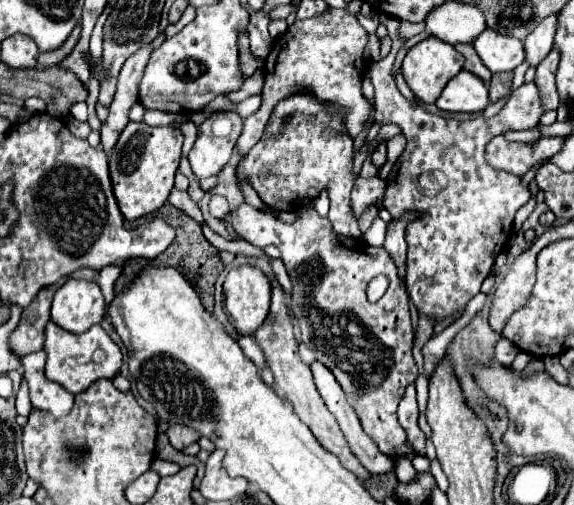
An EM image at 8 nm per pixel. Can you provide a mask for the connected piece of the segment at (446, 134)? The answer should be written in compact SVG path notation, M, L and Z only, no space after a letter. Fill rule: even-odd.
M391 50L387 58L371 64L371 82L375 86L375 121L389 126L381 126L379 134L373 138L359 176L367 178L378 174L371 155L381 136L389 140L393 136L405 134L407 148L399 156L399 164L395 164L389 174L383 206L393 218L399 218L403 210L422 213L406 228L405 240L409 250L405 282L417 312L433 318L433 322L441 322L463 310L467 302L481 292L481 284L489 276L495 258L507 246L515 212L531 196L521 184L521 178L505 170L493 170L485 162L485 144L493 136L499 136L507 130L529 130L537 126L543 110L539 102L539 90L533 82L529 82L515 90L505 108L489 120L445 120L425 112L421 106L411 106L401 96L391 78L393 60L395 54ZM419 184L437 186L437 192L427 196L421 192Z

